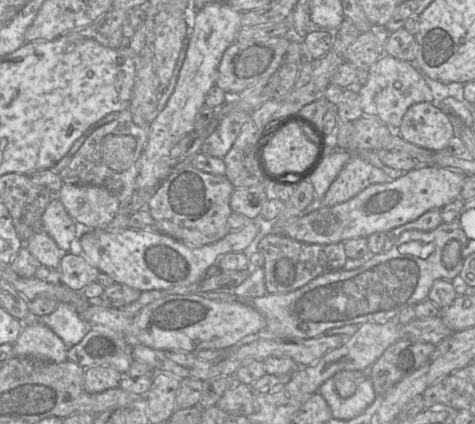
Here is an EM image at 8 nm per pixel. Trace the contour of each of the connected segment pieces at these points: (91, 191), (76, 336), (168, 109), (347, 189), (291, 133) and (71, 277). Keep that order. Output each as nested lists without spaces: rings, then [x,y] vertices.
[[[64,183],[55,197],[82,230],[105,229],[119,213],[120,200],[102,186]]]
[[[58,302],[56,310],[51,314],[30,316],[30,320],[23,323],[42,323],[48,326],[68,349],[78,344],[91,329],[74,307],[64,302]]]
[[[208,3],[196,12],[195,25],[175,89],[164,108],[149,126],[148,141],[140,156],[136,189],[159,187],[178,167],[178,155],[191,140],[195,121],[210,89],[215,86],[224,52],[236,41],[241,29],[241,12],[220,3]]]
[[[351,153],[348,163],[323,197],[322,204],[323,206],[334,206],[346,202],[370,185],[390,181],[392,179],[382,169],[364,161],[357,154]]]
[[[297,123],[276,132],[260,149],[263,169],[270,174],[304,170],[314,159],[316,145],[309,141]]]
[[[77,248],[63,253],[58,269],[60,283],[77,292],[96,282],[100,272]]]

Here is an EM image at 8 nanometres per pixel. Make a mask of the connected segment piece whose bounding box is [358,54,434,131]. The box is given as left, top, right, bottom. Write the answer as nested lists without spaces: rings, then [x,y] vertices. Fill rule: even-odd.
[[[384,54],[368,68],[368,71],[368,81],[358,92],[363,115],[377,116],[396,131],[411,105],[419,102],[432,103],[434,99],[415,62],[405,62]]]

